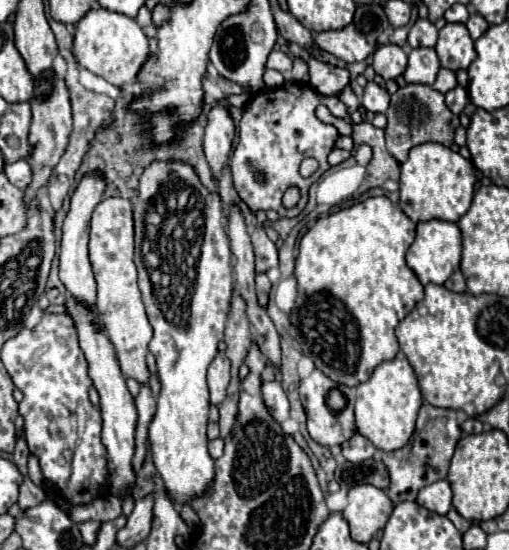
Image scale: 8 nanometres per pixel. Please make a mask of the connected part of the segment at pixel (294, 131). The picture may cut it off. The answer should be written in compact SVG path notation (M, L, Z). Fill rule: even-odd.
M283 83L277 89L265 87L247 101L239 123L239 143L231 157L231 173L239 197L249 205L253 213L259 209L263 211L273 209L281 217L297 217L307 203L309 185L329 169L327 155L335 149L339 133L333 125L327 125L315 117L315 107L321 103L329 107L333 117L347 119L347 109L339 99L321 95L311 85L301 85L301 83ZM305 157L313 157L319 161L319 169L307 179L299 175L299 163ZM257 171L263 171L267 175L265 183L259 183L255 179ZM291 185L299 187L301 199L295 207L285 209L281 197Z

